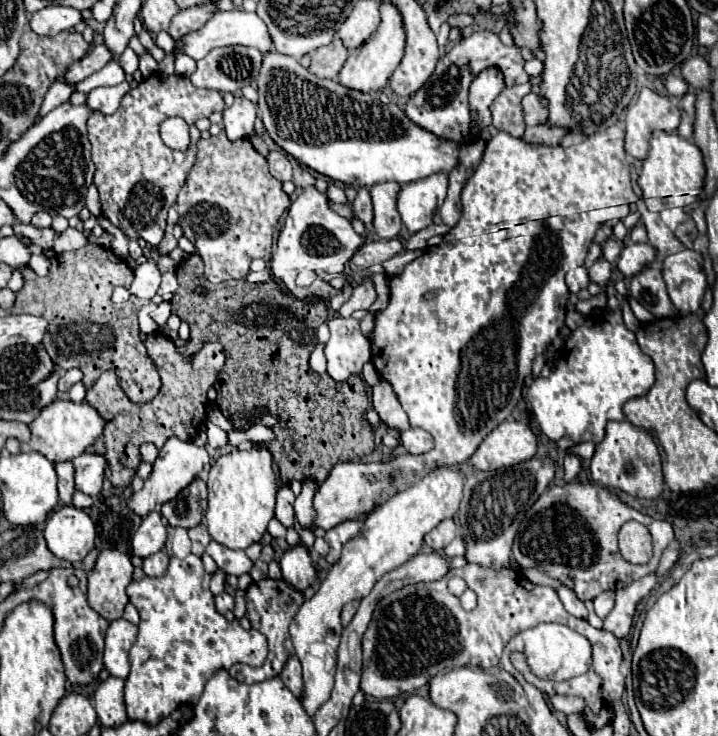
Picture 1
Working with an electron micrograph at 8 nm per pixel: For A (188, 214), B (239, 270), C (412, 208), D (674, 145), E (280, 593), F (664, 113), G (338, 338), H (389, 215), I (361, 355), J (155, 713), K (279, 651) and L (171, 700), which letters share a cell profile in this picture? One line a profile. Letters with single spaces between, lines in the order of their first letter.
A B
C
D
E K
F
G I
H
J L

